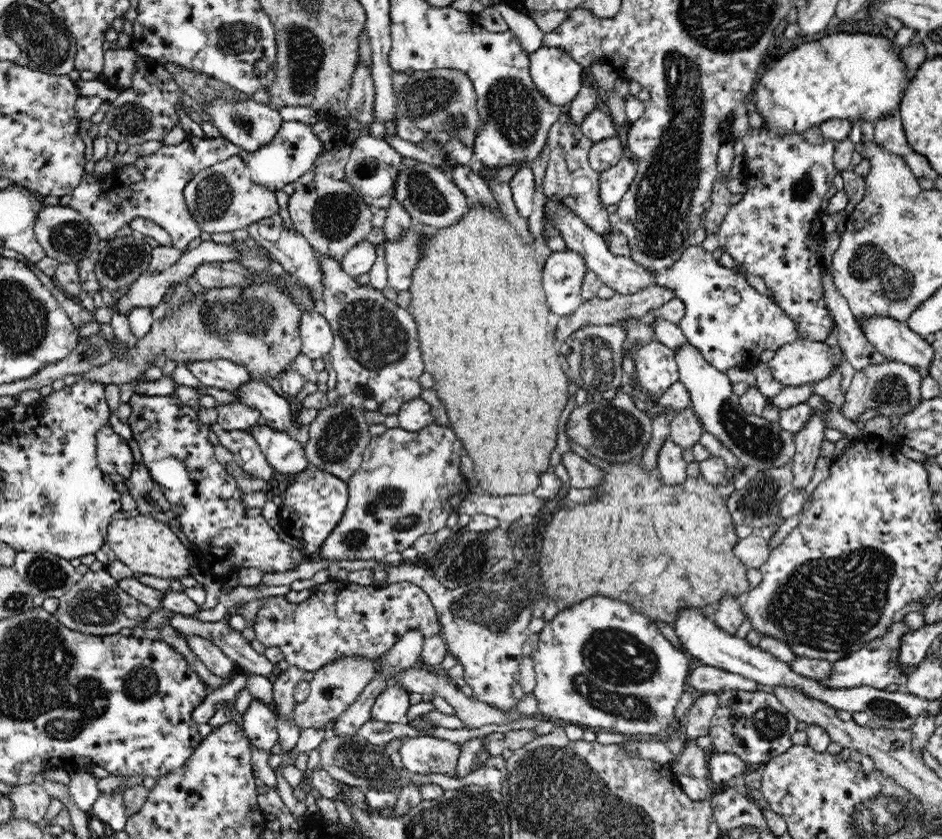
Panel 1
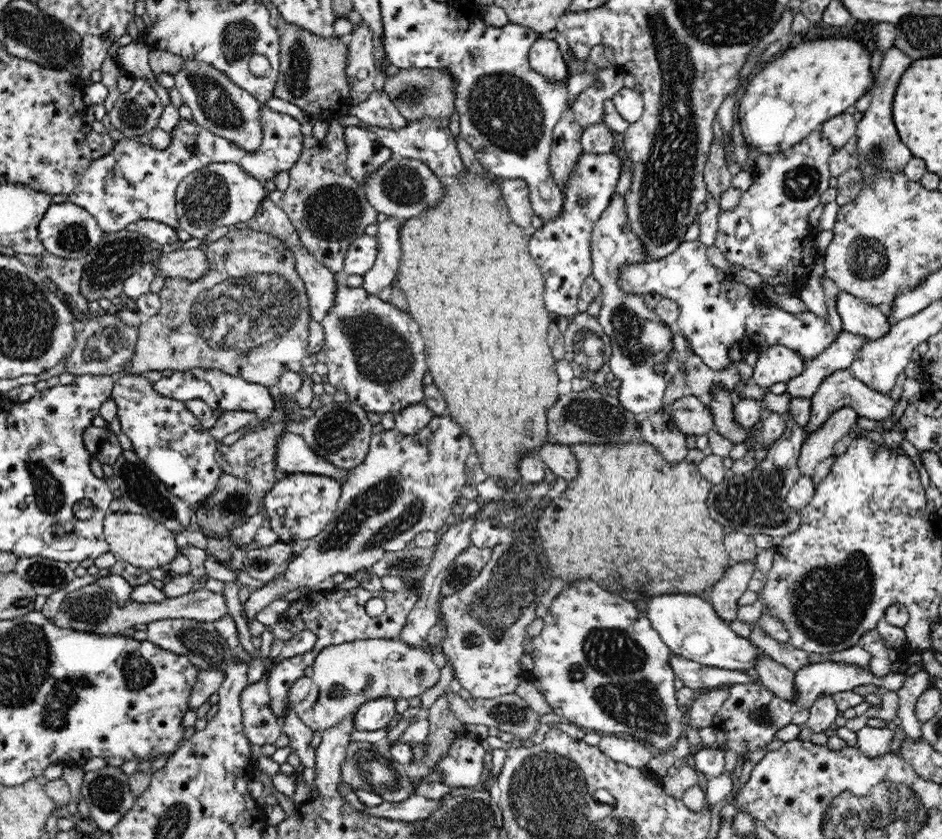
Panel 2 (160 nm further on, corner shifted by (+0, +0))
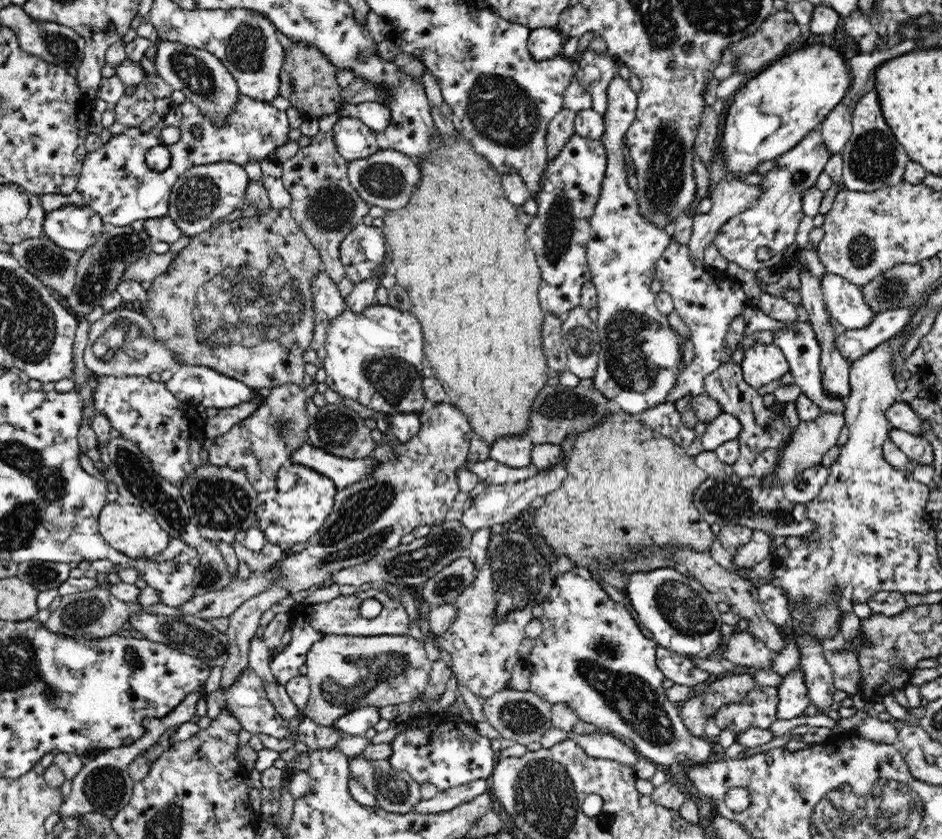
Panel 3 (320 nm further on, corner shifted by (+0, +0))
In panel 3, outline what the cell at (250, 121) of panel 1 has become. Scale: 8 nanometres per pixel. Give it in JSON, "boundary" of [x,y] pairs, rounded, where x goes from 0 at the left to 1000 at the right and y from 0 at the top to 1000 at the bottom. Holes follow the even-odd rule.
{"boundary":[[[173,48],[166,50],[166,74],[168,89],[184,106],[193,108],[221,142],[230,151],[240,150],[241,138],[248,133],[255,106],[246,88],[238,76],[217,58],[193,54],[189,49]]]}

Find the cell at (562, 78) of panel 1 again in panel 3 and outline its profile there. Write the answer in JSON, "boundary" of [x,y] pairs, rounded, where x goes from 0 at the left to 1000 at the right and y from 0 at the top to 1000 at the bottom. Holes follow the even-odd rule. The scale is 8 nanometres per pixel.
{"boundary":[[[573,32],[563,37],[561,56],[565,69],[569,74],[585,73],[597,64],[598,41],[588,32]]]}

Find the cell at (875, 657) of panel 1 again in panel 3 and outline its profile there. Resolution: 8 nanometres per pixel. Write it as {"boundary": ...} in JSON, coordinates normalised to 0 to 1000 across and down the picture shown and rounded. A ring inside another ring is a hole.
{"boundary":[[[849,797],[841,799],[832,806],[831,813],[826,819],[825,856],[839,858],[854,852],[854,846],[861,839],[856,819],[856,807]]]}

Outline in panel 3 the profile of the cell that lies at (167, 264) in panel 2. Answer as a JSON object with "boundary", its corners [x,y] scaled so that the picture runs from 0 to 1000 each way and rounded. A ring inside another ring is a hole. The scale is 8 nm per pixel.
{"boundary":[[[163,299],[158,300],[155,305],[144,309],[138,313],[128,327],[128,334],[153,334],[162,335],[163,331],[174,327],[180,313],[186,309],[188,303],[180,302],[167,303]]]}

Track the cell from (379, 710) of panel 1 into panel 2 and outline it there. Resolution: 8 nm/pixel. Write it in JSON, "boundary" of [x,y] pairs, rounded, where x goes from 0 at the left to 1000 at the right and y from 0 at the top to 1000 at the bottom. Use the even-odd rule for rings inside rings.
{"boundary":[[[416,831],[399,832],[384,838],[375,851],[375,864],[382,871],[410,868],[420,851],[419,844],[419,833]]]}

